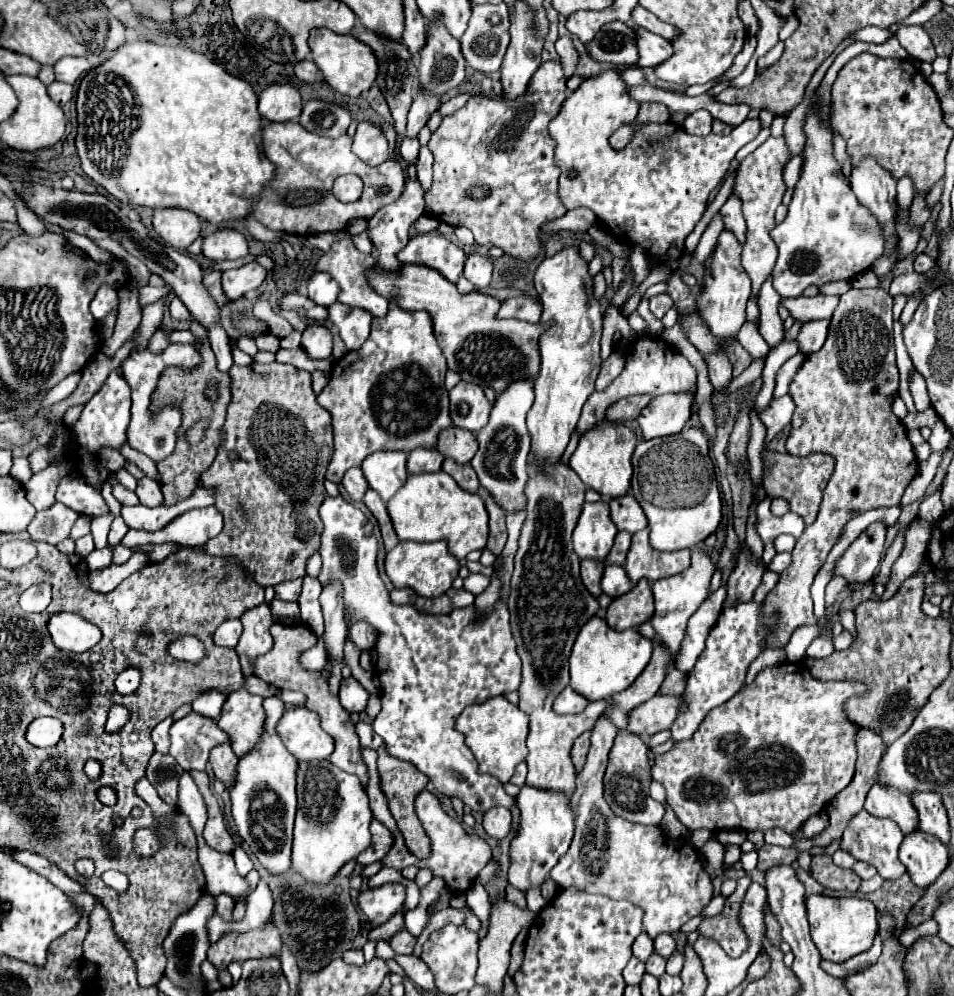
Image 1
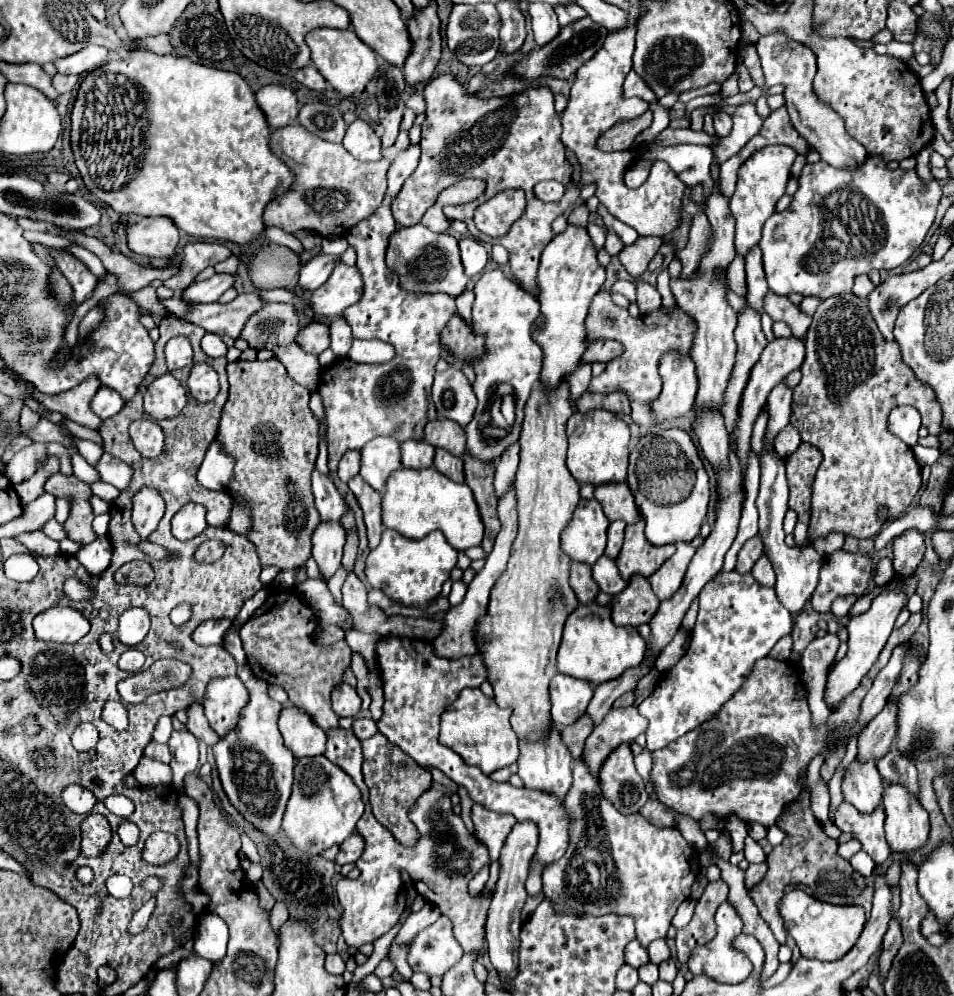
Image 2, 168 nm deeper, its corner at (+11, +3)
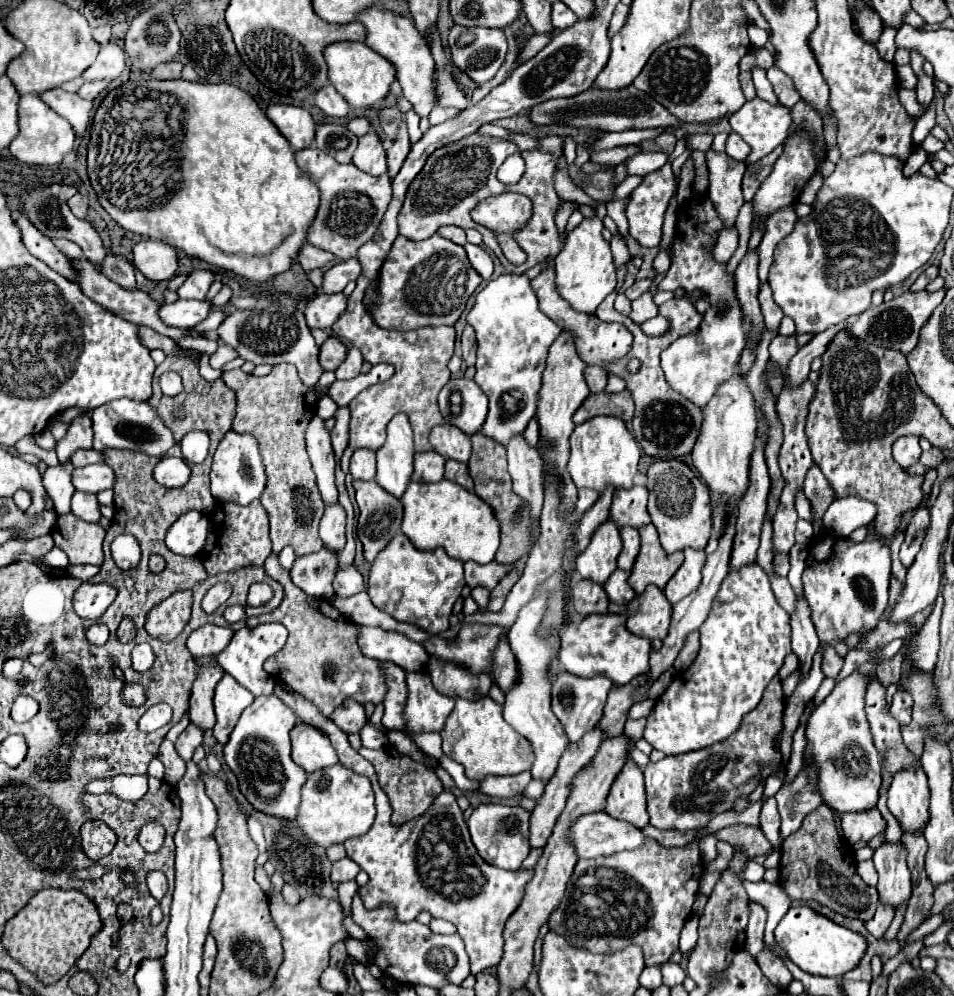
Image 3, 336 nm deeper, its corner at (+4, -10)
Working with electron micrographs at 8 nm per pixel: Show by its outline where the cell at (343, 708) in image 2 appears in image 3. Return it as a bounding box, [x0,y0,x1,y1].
[329,700,367,734]

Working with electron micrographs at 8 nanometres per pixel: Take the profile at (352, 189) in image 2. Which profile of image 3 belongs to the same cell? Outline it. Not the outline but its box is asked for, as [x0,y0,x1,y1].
[297,148,391,258]

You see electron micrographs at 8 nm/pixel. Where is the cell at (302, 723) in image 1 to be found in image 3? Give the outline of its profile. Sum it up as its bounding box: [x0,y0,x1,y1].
[291,722,337,774]

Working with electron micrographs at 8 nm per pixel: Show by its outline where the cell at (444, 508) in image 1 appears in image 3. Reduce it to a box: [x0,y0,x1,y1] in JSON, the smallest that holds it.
[401,480,499,564]

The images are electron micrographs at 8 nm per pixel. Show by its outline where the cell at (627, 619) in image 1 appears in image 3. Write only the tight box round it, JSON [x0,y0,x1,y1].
[627,586,671,638]

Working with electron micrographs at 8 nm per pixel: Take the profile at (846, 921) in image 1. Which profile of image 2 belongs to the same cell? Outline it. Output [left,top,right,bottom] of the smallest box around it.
[780,889,866,961]

